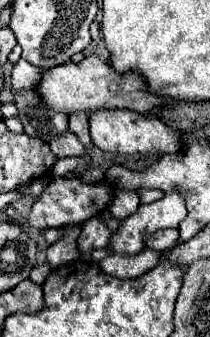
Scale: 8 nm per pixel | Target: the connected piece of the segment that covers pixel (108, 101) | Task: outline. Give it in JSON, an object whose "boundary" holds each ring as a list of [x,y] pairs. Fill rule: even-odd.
{"boundary":[[[84,57],[80,63],[64,63],[58,67],[52,67],[48,71],[42,71],[42,77],[38,81],[38,95],[42,101],[54,109],[64,113],[78,113],[78,111],[98,111],[98,109],[130,109],[142,115],[152,113],[158,109],[164,99],[150,95],[144,89],[144,81],[140,75],[118,75],[108,63],[104,63],[100,57]]]}

